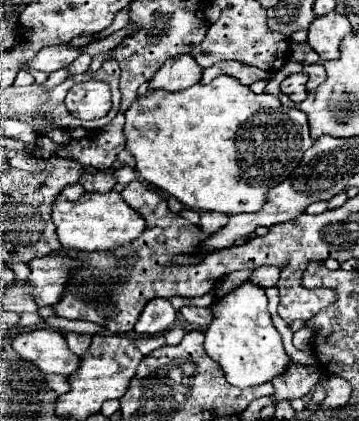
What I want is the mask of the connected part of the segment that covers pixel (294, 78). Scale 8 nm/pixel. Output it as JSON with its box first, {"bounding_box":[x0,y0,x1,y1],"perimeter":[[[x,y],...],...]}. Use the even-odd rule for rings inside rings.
{"bounding_box":[280,72,308,102],"perimeter":[[[298,72],[298,74],[290,74],[284,78],[284,82],[280,84],[280,90],[290,96],[294,102],[302,102],[306,98],[306,82],[308,82],[308,76],[306,72]]]}

